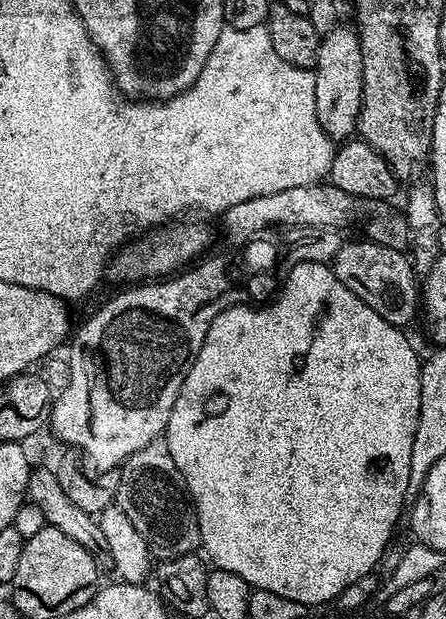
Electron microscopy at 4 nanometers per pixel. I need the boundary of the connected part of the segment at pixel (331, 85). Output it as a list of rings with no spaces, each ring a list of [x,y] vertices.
[[[338,26],[321,36],[321,45],[317,55],[315,69],[315,114],[319,118],[319,126],[334,142],[345,142],[357,132],[357,119],[363,98],[363,54],[361,40],[352,27]]]

